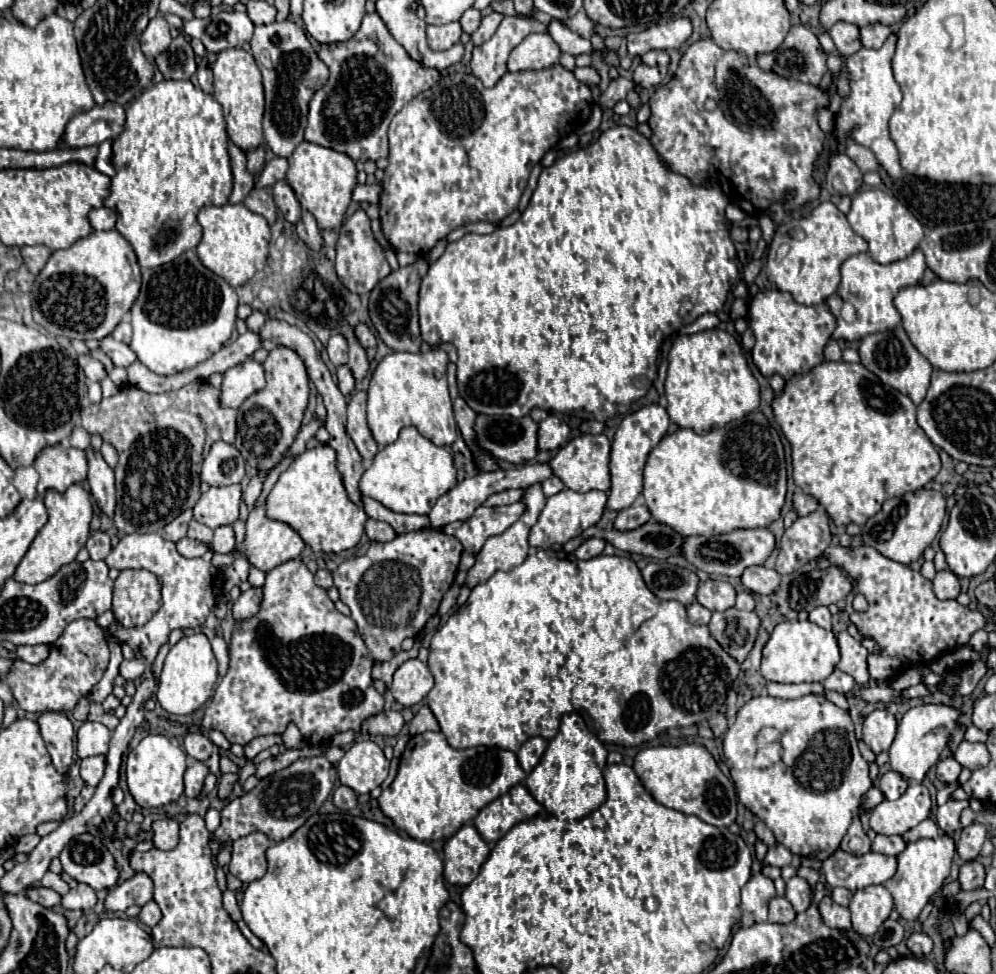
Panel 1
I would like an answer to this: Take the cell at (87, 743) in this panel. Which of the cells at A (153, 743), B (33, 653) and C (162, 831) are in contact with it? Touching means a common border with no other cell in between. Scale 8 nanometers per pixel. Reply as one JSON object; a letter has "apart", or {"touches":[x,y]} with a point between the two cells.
{"A":"apart","B":"apart","C":"apart"}

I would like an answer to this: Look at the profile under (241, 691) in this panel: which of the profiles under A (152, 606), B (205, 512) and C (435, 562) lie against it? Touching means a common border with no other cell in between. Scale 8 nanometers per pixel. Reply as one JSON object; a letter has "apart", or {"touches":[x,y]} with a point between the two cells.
{"A":"apart","B":"apart","C":{"touches":[356,625]}}

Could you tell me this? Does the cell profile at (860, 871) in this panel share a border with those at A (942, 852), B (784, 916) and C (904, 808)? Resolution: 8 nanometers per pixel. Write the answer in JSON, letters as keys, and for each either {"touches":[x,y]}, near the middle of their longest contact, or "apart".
{"A":{"touches":[894,873]},"B":"apart","C":"apart"}

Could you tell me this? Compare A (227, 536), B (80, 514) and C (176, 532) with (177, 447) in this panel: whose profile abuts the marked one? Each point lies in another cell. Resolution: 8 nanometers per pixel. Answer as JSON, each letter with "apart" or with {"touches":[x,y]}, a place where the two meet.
{"A":"apart","B":"apart","C":{"touches":[175,517]}}

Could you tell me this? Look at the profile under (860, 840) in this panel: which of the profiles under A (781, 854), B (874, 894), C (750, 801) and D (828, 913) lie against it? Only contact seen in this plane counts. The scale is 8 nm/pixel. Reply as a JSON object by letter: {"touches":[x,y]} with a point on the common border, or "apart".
{"A":"apart","B":"apart","C":{"touches":[846,832]},"D":"apart"}

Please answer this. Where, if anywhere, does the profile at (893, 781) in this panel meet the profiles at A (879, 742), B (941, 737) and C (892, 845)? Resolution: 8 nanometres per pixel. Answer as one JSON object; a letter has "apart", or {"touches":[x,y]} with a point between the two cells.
{"A":"apart","B":{"touches":[898,773]},"C":"apart"}

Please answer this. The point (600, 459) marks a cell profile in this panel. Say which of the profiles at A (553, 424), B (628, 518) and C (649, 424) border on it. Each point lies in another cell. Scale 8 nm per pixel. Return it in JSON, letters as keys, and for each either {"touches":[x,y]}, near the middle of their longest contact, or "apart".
{"A":{"touches":[560,447]},"B":"apart","C":{"touches":[609,468]}}

